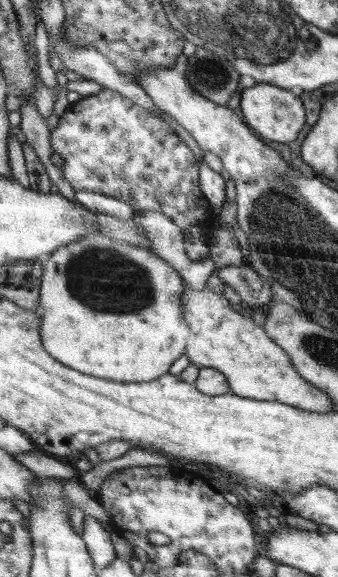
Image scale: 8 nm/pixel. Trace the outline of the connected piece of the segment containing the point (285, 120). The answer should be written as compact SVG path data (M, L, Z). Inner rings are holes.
M258 82L249 89L244 89L240 107L244 119L247 119L248 126L252 127L253 131L261 138L278 143L290 143L297 139L306 121L305 109L298 97L298 91L290 91L268 83Z

